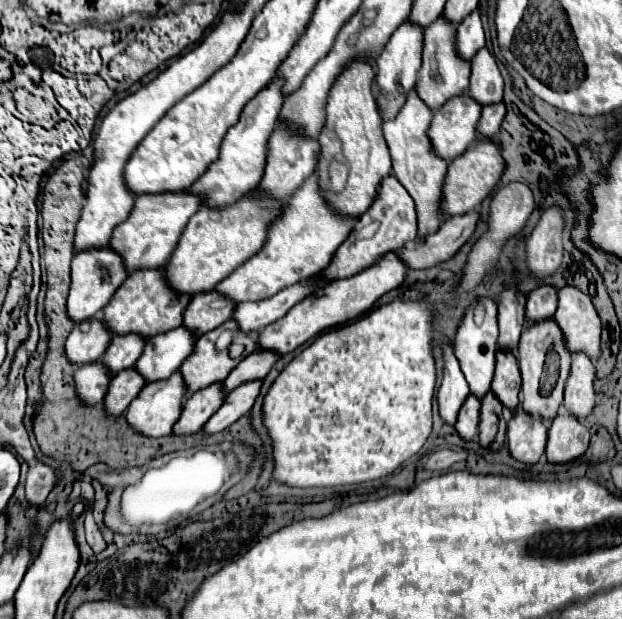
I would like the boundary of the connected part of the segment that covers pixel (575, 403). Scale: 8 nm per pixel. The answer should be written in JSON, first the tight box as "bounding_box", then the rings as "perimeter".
{"bounding_box":[563,352,595,418],"perimeter":[[[575,352],[571,356],[571,372],[565,384],[565,398],[563,398],[563,408],[569,414],[583,418],[591,412],[595,404],[593,380],[595,380],[593,362],[583,352]]]}

